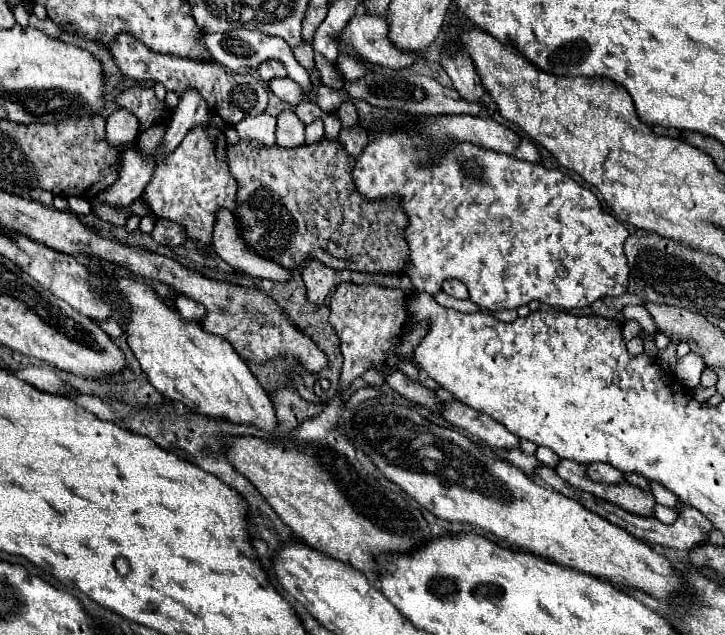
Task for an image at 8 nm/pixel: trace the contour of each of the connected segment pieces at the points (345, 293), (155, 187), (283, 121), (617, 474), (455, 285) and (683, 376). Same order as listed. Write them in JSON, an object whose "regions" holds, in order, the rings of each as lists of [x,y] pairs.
{"regions":[[[[343,282],[335,288],[329,302],[329,324],[341,342],[341,386],[349,386],[369,368],[383,364],[385,358],[395,350],[395,338],[401,334],[403,324],[407,324],[411,316],[407,310],[407,300],[409,296],[403,290],[391,290],[379,284]]],[[[207,126],[189,130],[189,134],[175,148],[175,152],[157,160],[155,176],[143,192],[143,200],[149,204],[151,212],[157,218],[169,218],[185,226],[189,238],[193,238],[197,242],[197,248],[203,252],[211,246],[217,208],[225,206],[231,212],[235,212],[237,182],[229,174],[225,150],[227,150],[227,142],[221,132],[215,134]]],[[[285,110],[277,116],[277,146],[297,148],[305,144],[305,124],[293,110]]],[[[589,464],[587,466],[587,476],[595,482],[601,482],[601,484],[619,484],[619,482],[625,482],[625,474],[609,464]]],[[[445,280],[443,282],[443,292],[447,292],[449,296],[453,298],[469,298],[469,292],[467,292],[467,286],[461,282],[461,280]]],[[[689,352],[689,354],[685,354],[683,358],[677,360],[675,374],[677,374],[677,378],[681,380],[683,386],[687,386],[689,390],[693,390],[695,386],[699,386],[703,370],[705,370],[703,358],[699,354],[695,354],[695,352]]]]}

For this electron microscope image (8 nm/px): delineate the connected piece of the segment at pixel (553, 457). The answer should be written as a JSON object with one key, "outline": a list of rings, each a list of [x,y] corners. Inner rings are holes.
{"outline":[[[539,448],[537,452],[535,452],[535,456],[545,464],[545,466],[549,466],[549,468],[555,468],[557,464],[559,464],[559,456],[553,452],[553,450],[549,450],[549,448]]]}

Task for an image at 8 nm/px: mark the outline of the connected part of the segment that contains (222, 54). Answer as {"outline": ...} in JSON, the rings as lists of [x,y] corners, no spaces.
{"outline":[[[239,26],[239,28],[233,28],[229,32],[203,34],[203,44],[211,52],[213,60],[217,64],[221,64],[223,68],[231,70],[231,72],[245,72],[245,70],[251,70],[251,68],[259,68],[261,62],[265,62],[269,58],[275,58],[275,60],[283,62],[283,66],[289,72],[289,78],[293,78],[297,84],[301,84],[305,92],[309,92],[309,88],[311,88],[309,72],[299,66],[299,62],[295,60],[291,48],[287,46],[287,42],[281,40],[281,38],[277,38],[277,36],[267,36],[267,34],[261,34],[259,30],[245,30],[243,26]]]}

